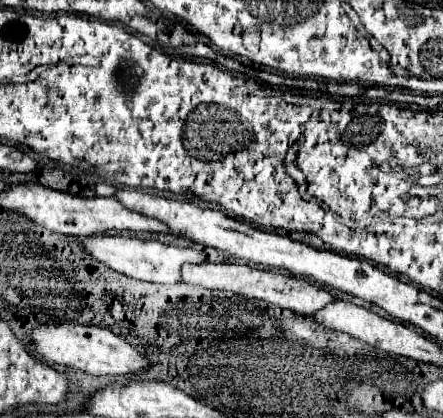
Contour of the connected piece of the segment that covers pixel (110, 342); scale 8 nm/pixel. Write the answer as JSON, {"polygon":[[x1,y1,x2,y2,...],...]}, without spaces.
{"polygon":[[62,323,62,325,40,325,32,331,32,341,36,345,36,351,50,363,66,365,72,369,80,369,90,375,130,375,140,373,150,367,150,361,140,355,130,343,126,343,122,337,114,335,108,329,100,327,84,327,76,323]]}

